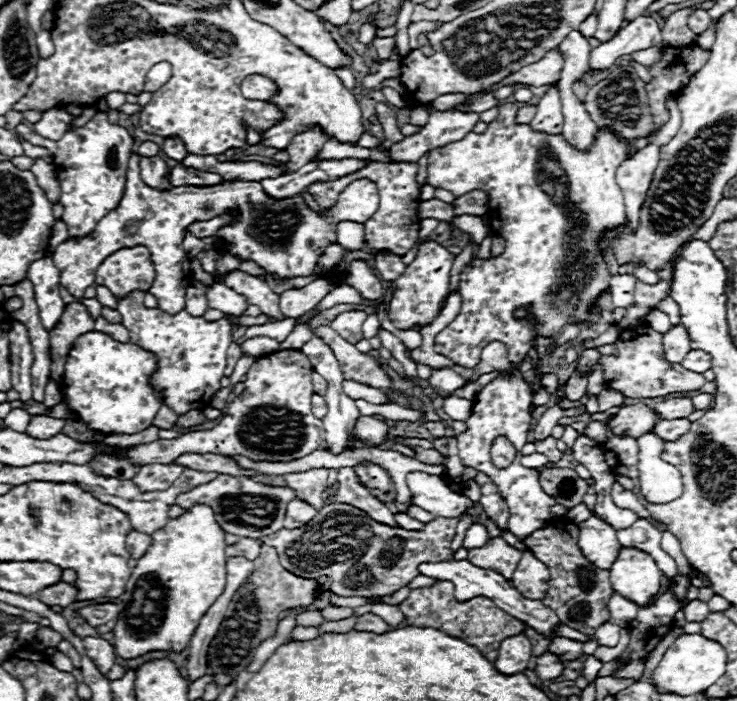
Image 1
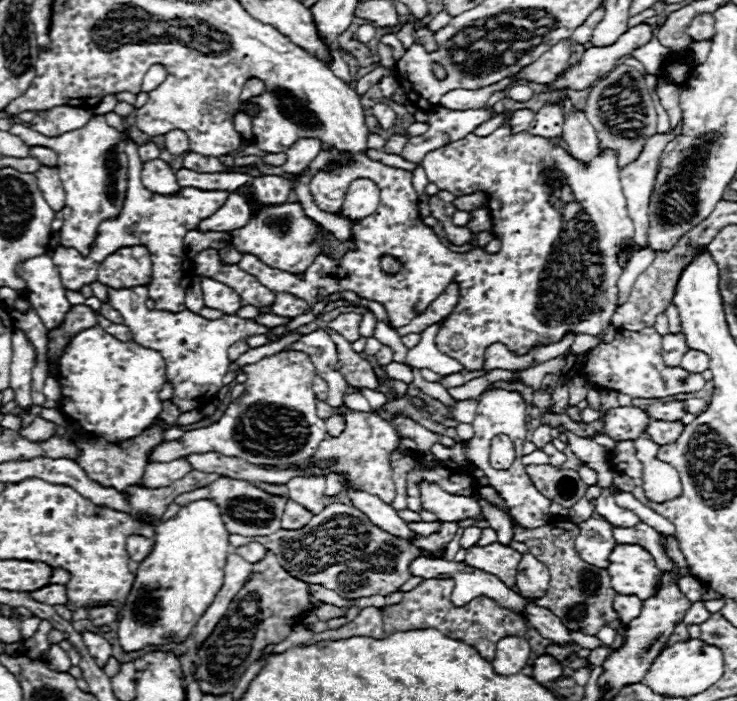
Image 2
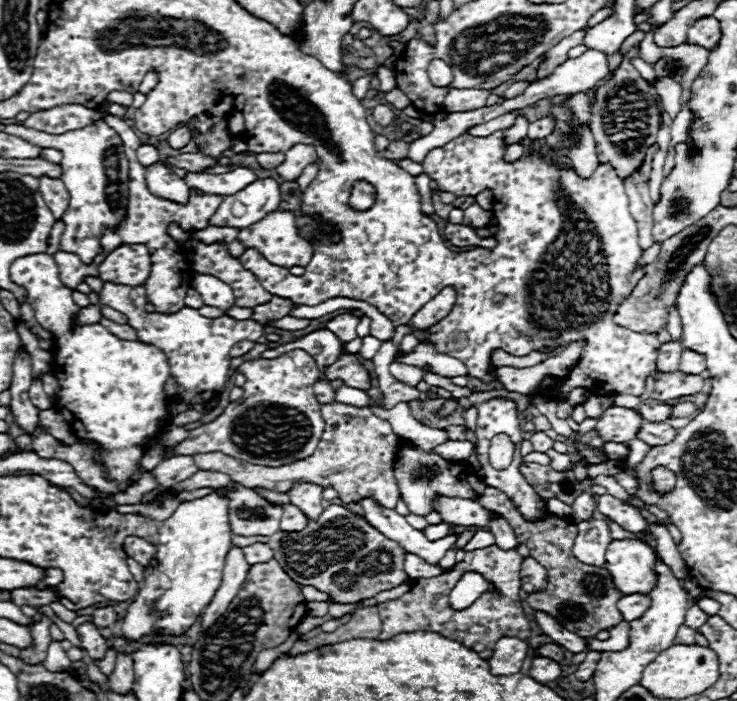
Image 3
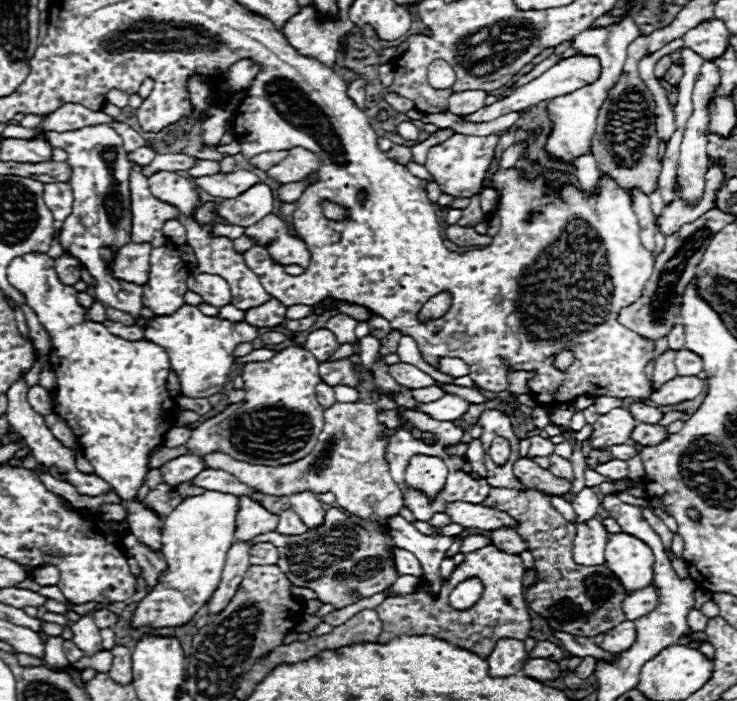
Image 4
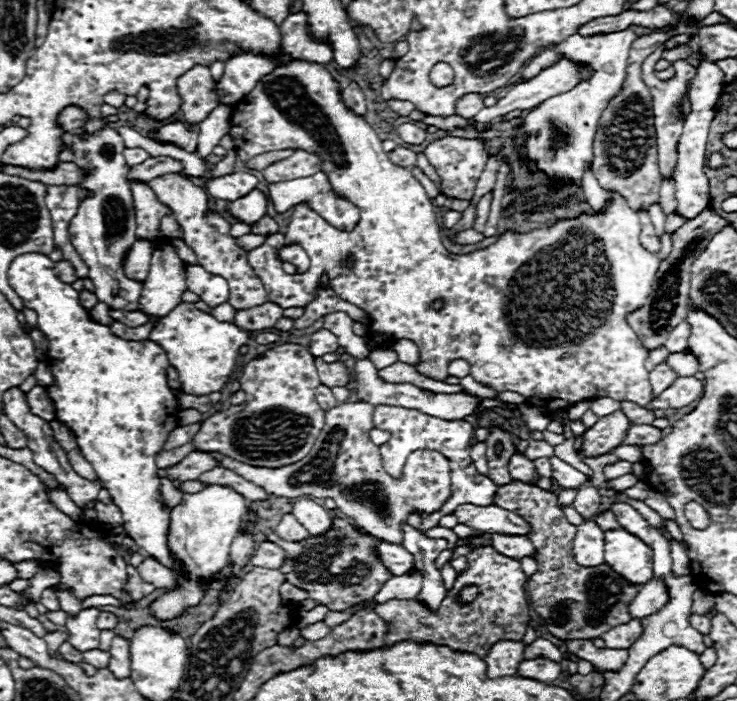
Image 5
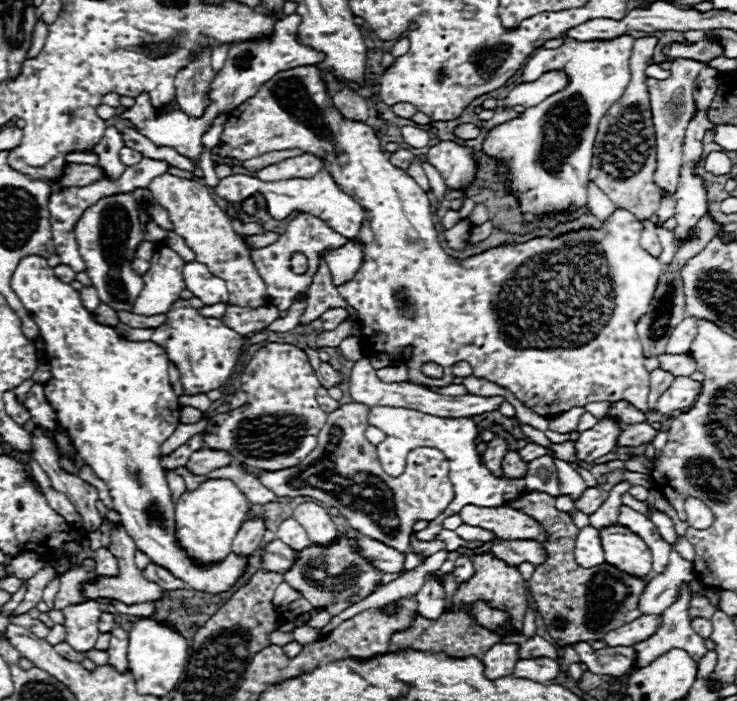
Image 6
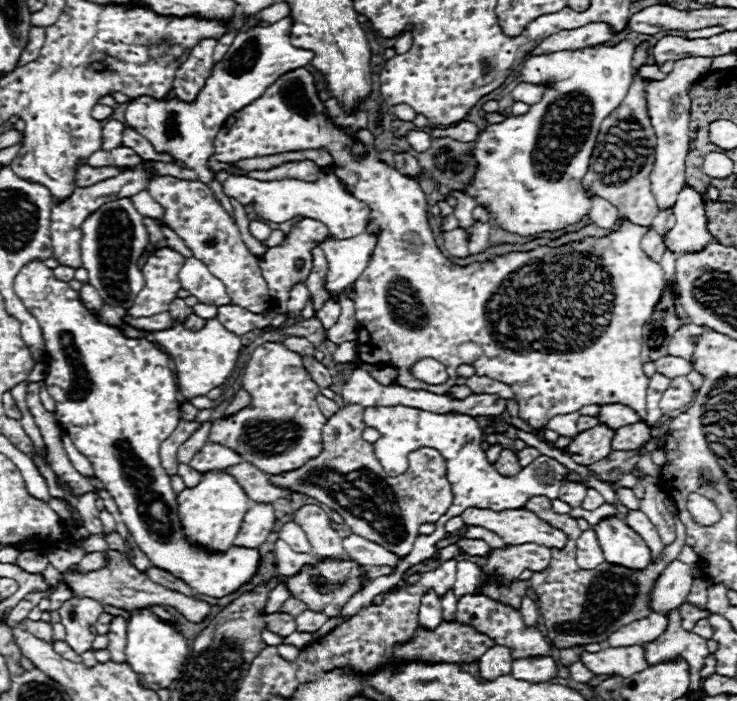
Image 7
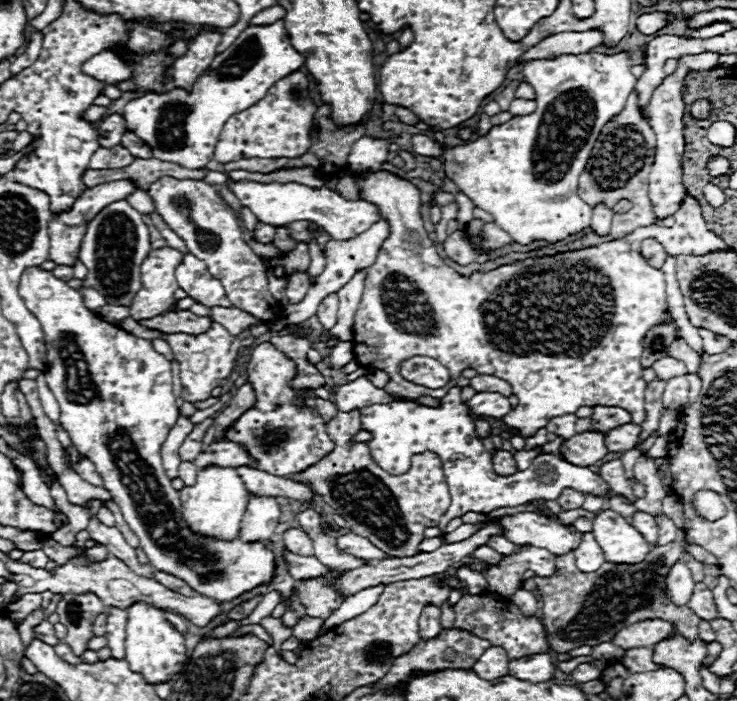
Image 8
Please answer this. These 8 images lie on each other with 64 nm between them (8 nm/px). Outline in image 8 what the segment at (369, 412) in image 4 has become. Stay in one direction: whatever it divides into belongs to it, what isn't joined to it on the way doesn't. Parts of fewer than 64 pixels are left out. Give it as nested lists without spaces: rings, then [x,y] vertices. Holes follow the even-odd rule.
[[[358,410],[338,412],[338,416],[326,424],[326,432],[336,444],[334,450],[294,478],[310,480],[318,496],[348,522],[350,532],[368,538],[384,554],[394,558],[416,556],[418,544],[424,540],[424,530],[438,526],[440,516],[450,506],[442,462],[434,452],[415,454],[406,474],[390,476],[372,460],[366,444],[350,446],[350,438],[360,428]]]

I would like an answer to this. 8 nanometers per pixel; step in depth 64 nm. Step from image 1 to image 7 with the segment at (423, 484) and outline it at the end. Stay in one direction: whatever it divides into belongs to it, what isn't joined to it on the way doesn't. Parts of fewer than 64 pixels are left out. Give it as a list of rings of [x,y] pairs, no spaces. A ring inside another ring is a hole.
[[[468,508],[462,514],[462,520],[468,526],[482,526],[496,532],[500,538],[504,538],[506,544],[532,542],[546,548],[564,548],[564,544],[568,544],[568,536],[564,532],[560,532],[558,528],[550,528],[534,512],[522,508],[504,512]]]

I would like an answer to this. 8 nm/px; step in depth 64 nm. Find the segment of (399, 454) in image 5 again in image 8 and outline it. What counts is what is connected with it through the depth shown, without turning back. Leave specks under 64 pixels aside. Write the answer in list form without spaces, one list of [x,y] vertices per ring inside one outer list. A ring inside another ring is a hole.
[[[442,400],[438,408],[428,408],[428,406],[420,406],[420,404],[412,404],[412,402],[388,402],[388,404],[372,404],[372,406],[366,406],[366,408],[360,408],[360,424],[364,430],[368,430],[372,434],[372,440],[366,442],[370,452],[372,452],[372,460],[376,460],[376,464],[380,464],[380,468],[384,468],[384,472],[392,474],[392,476],[400,476],[404,472],[408,472],[410,468],[410,460],[414,454],[420,454],[420,452],[436,452],[436,456],[440,456],[442,460],[442,468],[444,468],[444,476],[446,476],[446,484],[450,488],[450,496],[452,496],[452,502],[448,506],[448,512],[440,518],[440,524],[438,528],[444,532],[446,524],[456,518],[456,516],[464,516],[466,512],[480,512],[480,514],[488,514],[496,508],[502,508],[502,506],[518,506],[518,504],[526,504],[526,502],[532,502],[536,498],[540,500],[556,500],[560,496],[560,492],[564,488],[576,488],[578,492],[584,492],[584,494],[594,494],[594,496],[600,496],[604,500],[616,496],[620,498],[622,502],[626,504],[632,504],[628,502],[624,496],[616,494],[608,482],[604,482],[598,474],[594,474],[588,466],[574,466],[562,458],[558,458],[556,454],[540,454],[536,456],[532,468],[524,470],[524,472],[516,472],[512,476],[500,476],[492,470],[492,460],[490,460],[490,454],[484,450],[482,446],[482,440],[476,436],[474,432],[474,422],[472,418],[468,416],[468,408],[464,404],[464,400]]]

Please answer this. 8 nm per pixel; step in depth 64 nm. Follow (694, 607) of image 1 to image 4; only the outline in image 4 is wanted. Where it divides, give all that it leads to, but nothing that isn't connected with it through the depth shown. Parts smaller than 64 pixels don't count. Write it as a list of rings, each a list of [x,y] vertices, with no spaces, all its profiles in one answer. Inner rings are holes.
[[[690,610],[690,614],[688,614],[688,626],[694,632],[704,632],[706,624],[708,624],[708,618],[700,610]]]

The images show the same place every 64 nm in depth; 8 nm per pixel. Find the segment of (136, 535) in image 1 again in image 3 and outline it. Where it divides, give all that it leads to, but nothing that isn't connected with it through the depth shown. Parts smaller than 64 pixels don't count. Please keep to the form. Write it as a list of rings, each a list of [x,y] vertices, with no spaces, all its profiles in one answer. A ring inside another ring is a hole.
[[[128,536],[128,540],[124,540],[124,552],[134,558],[136,562],[140,562],[142,566],[148,566],[148,564],[156,564],[156,558],[154,558],[154,552],[156,552],[156,546],[146,542],[144,538],[138,538],[138,536]]]

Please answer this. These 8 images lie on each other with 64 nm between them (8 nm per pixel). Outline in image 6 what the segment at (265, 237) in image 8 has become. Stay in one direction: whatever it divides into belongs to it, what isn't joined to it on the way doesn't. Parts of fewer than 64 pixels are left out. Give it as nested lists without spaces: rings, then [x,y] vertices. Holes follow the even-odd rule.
[[[234,220],[234,230],[238,234],[244,234],[244,236],[256,236],[256,234],[264,234],[264,226],[260,226],[258,222],[246,222],[246,224],[240,224],[238,220]]]

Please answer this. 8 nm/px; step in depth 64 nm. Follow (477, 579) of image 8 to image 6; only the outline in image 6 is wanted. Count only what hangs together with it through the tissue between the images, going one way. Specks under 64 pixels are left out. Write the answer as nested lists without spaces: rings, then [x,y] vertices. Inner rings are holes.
[[[460,556],[460,558],[456,560],[454,580],[460,584],[460,582],[464,582],[464,580],[470,580],[470,576],[472,576],[472,574],[474,574],[474,566],[472,566],[472,562],[470,562],[468,558]]]

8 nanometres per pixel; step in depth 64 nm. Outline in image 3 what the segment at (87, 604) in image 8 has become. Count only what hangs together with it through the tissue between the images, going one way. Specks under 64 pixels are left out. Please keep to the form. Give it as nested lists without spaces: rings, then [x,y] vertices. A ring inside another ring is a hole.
[[[84,622],[76,628],[78,632],[78,638],[80,638],[80,646],[88,652],[88,656],[92,658],[102,658],[108,650],[106,646],[106,640],[102,638],[100,630],[92,624],[92,622]]]

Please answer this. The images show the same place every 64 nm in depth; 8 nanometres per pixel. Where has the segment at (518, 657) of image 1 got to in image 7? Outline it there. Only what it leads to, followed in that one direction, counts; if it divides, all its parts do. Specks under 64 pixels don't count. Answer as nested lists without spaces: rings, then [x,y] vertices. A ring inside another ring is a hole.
[[[492,646],[488,648],[488,652],[478,660],[478,668],[480,668],[480,676],[484,676],[486,680],[498,678],[502,674],[510,674],[510,666],[512,666],[512,656],[510,650],[506,646]]]

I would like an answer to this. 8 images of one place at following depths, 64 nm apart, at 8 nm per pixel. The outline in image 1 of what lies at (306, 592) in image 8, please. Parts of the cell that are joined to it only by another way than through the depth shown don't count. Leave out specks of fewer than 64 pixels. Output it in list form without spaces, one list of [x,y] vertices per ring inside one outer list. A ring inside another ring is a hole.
[[[328,504],[324,506],[308,524],[296,530],[280,530],[272,536],[264,536],[260,540],[262,544],[268,544],[276,548],[280,564],[302,578],[322,578],[328,576],[332,580],[330,590],[340,596],[386,596],[400,588],[404,588],[412,578],[416,578],[418,564],[420,562],[442,562],[442,560],[454,560],[454,552],[450,550],[450,542],[456,534],[458,518],[436,518],[426,524],[422,532],[416,530],[404,530],[404,528],[390,528],[384,524],[374,522],[366,512],[360,512],[358,508],[352,508],[350,504]]]

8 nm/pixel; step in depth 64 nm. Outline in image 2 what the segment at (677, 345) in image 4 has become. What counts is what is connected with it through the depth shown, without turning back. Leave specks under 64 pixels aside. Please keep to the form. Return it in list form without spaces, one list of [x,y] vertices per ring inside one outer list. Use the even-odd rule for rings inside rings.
[[[670,304],[666,308],[666,318],[668,318],[668,324],[670,324],[670,332],[676,334],[676,332],[682,332],[682,326],[680,326],[680,316],[678,316],[678,310],[674,304]]]

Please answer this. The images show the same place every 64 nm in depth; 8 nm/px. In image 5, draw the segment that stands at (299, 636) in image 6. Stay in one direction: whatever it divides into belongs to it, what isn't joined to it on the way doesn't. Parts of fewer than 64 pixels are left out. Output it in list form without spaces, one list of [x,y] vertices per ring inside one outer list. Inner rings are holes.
[[[316,622],[316,624],[312,624],[312,626],[302,628],[302,630],[300,630],[300,636],[302,636],[304,640],[320,640],[320,638],[324,638],[328,632],[330,632],[330,628],[328,628],[324,622]]]

